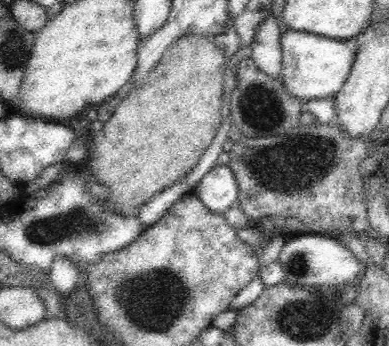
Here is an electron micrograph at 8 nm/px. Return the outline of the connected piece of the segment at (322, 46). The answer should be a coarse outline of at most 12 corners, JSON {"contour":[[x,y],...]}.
{"contour":[[287,29],[279,78],[301,102],[334,99],[355,50]]}

